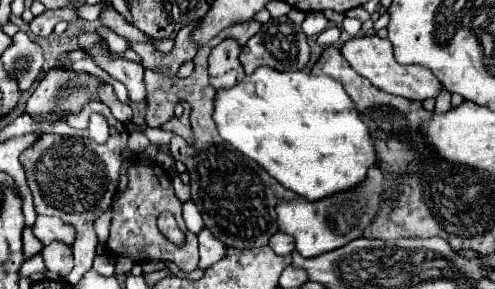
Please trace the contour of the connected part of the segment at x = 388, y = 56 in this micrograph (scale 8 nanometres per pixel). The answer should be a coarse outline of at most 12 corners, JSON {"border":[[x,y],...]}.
{"border":[[355,37],[341,53],[373,87],[435,99],[443,85],[419,65],[399,65],[391,43]]}

